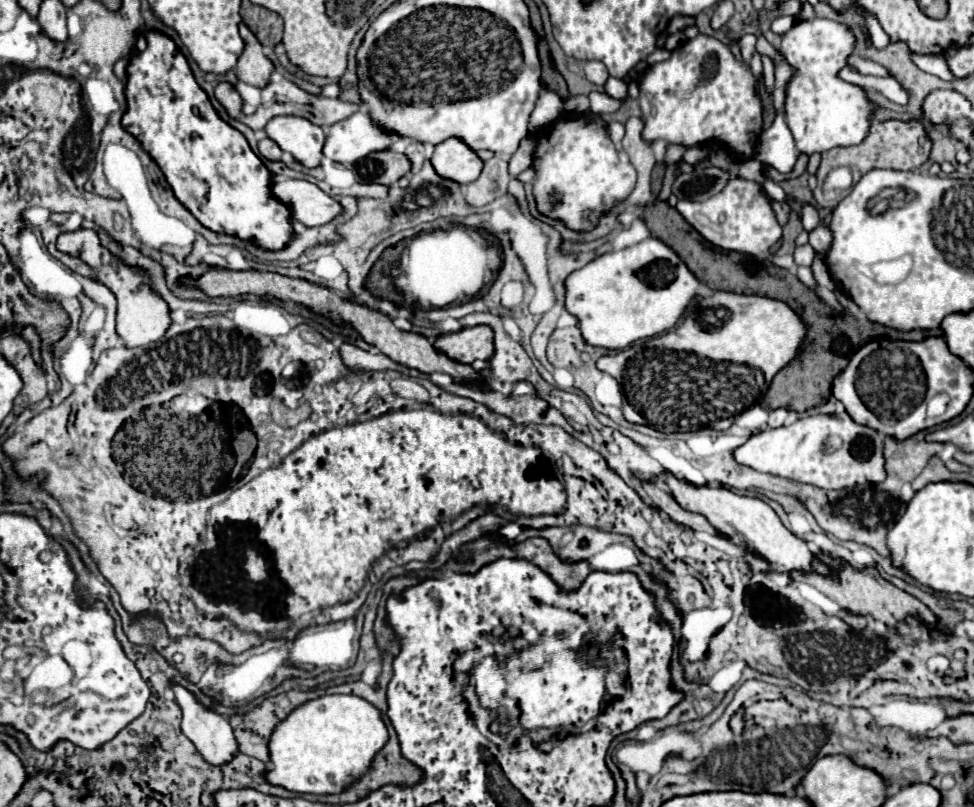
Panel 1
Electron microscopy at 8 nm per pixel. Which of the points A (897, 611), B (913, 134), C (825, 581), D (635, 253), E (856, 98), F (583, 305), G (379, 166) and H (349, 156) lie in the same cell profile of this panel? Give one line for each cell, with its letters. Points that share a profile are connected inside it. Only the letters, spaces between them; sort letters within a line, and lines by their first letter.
A C
B
D F
E
G
H

